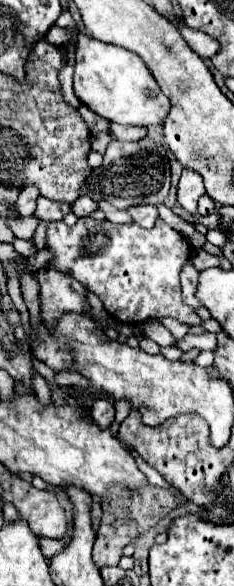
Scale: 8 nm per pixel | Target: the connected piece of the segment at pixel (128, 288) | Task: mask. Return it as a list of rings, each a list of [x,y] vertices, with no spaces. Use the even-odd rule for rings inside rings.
[[[78,218],[74,226],[66,226],[62,220],[50,222],[46,230],[46,248],[52,252],[50,266],[54,266],[58,272],[72,276],[84,288],[92,294],[96,294],[106,312],[112,314],[118,322],[126,324],[138,324],[146,320],[160,320],[160,318],[174,318],[186,326],[202,324],[204,320],[196,314],[196,310],[182,300],[180,292],[180,270],[190,260],[192,248],[186,242],[186,238],[172,230],[164,220],[158,220],[152,230],[140,228],[138,224],[112,224],[108,220],[94,220],[94,218]]]

